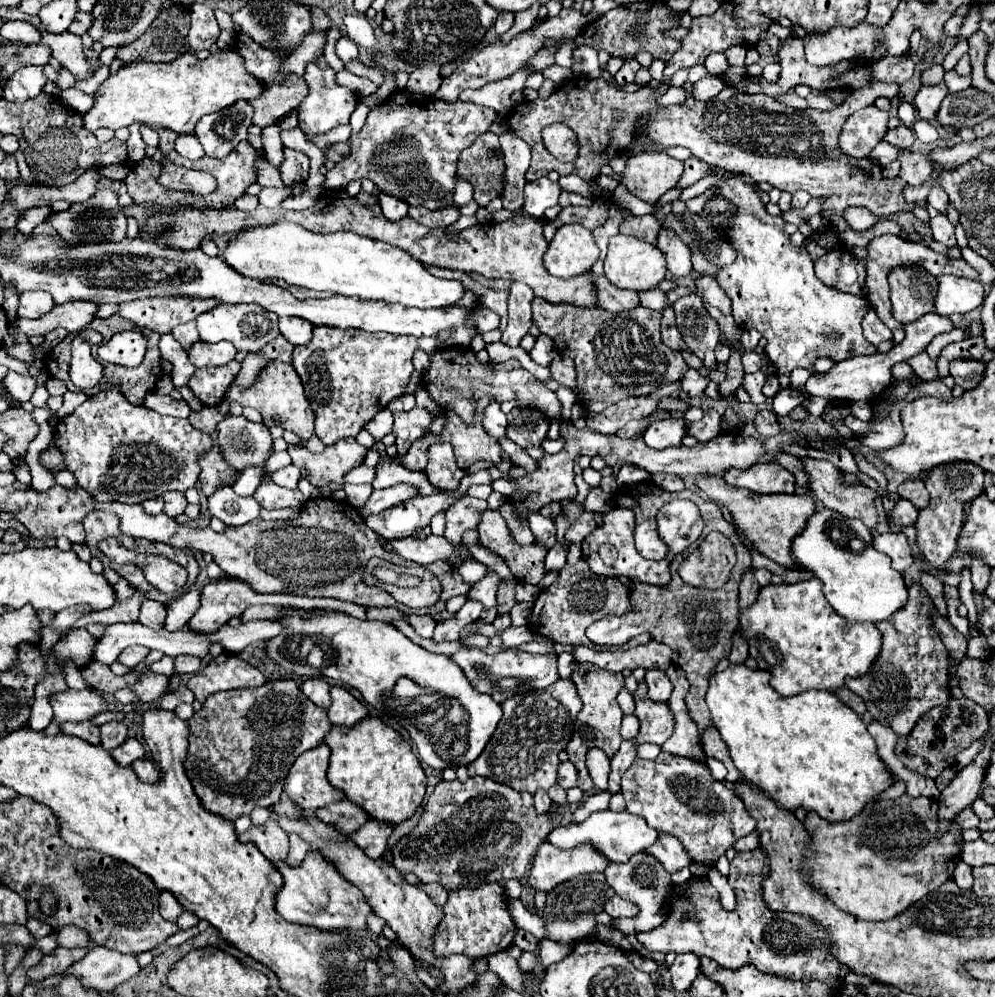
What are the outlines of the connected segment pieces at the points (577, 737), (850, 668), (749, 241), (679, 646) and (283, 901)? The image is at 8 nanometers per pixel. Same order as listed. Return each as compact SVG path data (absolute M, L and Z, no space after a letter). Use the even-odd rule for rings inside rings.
M578 663L574 673L572 673L572 681L578 689L578 695L580 695L584 707L578 713L576 729L574 729L574 735L572 735L566 751L570 755L570 761L578 769L578 787L584 793L588 793L588 791L592 791L594 783L592 783L592 777L590 777L588 767L586 767L586 751L590 747L600 747L608 755L608 759L612 759L616 755L620 743L622 743L620 721L622 721L624 713L622 713L620 705L616 703L616 697L618 697L620 689L624 687L624 677L622 677L622 673L612 673L612 671L600 669L592 663Z
M818 579L800 581L794 585L778 583L762 587L756 603L740 615L740 627L750 645L750 657L756 659L760 669L770 671L770 683L782 697L792 697L808 689L836 691L838 687L844 687L848 677L862 677L866 671L870 671L872 661L878 657L882 647L882 633L876 629L876 625L854 623L840 617L822 595L822 583L818 583Z
M730 179L722 187L716 189L716 195L726 197L728 201L732 201L738 207L736 219L730 221L730 225L728 225L728 237L730 237L732 245L736 247L738 257L732 265L718 271L716 281L732 301L732 315L738 321L738 327L746 329L746 331L756 329L762 337L768 339L766 357L776 367L778 377L780 375L788 377L794 367L804 367L812 375L818 375L814 371L814 363L820 357L830 357L834 363L838 363L842 359L854 357L858 353L872 355L878 351L872 343L866 341L863 335L862 320L870 310L868 299L860 297L860 295L848 295L848 293L834 291L832 287L826 287L822 281L818 281L814 275L810 255L804 251L804 247L794 247L790 243L790 237L782 229L784 219L772 217L766 213L764 203L758 199L758 195L750 183L742 181L742 179ZM832 333L836 333L836 339L828 337Z
M688 489L676 493L674 497L682 497L682 499L692 499L698 509L700 515L704 519L704 528L701 537L694 542L689 548L674 557L670 564L670 572L672 581L664 587L656 587L656 585L646 585L646 583L632 583L634 591L630 595L630 611L626 611L626 615L606 615L606 619L600 619L596 623L592 623L586 629L586 637L590 637L596 645L622 645L628 639L640 635L642 631L648 631L652 635L654 641L658 643L666 643L674 655L672 661L674 665L682 667L688 681L690 681L690 691L686 695L686 705L690 711L690 717L696 721L698 731L702 733L704 727L710 723L710 711L706 707L704 695L708 689L708 677L712 673L712 669L718 665L720 659L730 655L732 649L732 633L738 627L738 615L730 615L736 613L736 605L738 605L738 595L736 589L730 595L730 599L726 595L722 595L722 591L704 591L704 589L694 589L690 585L686 585L680 575L678 575L678 567L682 561L692 552L692 548L698 548L698 545L711 531L720 531L722 535L726 535L734 549L738 549L738 575L732 575L732 581L742 581L742 575L746 573L746 569L750 569L750 553L748 549L742 545L740 539L736 539L734 527L730 525L730 521L724 519L720 507L708 499L698 497L696 493L690 493Z
M310 851L300 867L288 867L286 863L276 863L278 871L284 877L284 887L276 895L278 913L292 923L312 925L322 931L336 929L366 929L366 917L372 913L362 891L348 883L336 869L326 863L326 859L318 851Z

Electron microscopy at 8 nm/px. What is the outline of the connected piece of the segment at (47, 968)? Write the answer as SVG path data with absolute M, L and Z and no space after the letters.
M56 947L52 953L44 955L38 965L28 969L28 979L42 981L42 979L52 977L52 975L62 975L70 965L74 965L76 961L86 957L88 951L90 951L88 947L74 947L74 949Z

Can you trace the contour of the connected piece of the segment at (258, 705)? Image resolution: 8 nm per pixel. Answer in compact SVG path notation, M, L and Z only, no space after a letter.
M292 679L268 681L262 687L254 689L234 689L210 695L202 709L188 721L190 737L188 737L188 755L184 761L188 779L202 805L222 815L228 821L234 821L240 815L250 815L256 807L270 809L276 799L282 797L284 779L290 765L298 755L322 743L324 735L330 731L330 721L326 717L326 709L316 707L296 685Z

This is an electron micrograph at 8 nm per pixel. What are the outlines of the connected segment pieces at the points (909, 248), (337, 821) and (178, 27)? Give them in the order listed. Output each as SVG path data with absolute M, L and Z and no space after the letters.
M882 235L876 237L868 243L868 259L866 259L866 285L868 285L868 299L874 307L874 311L878 313L880 321L890 327L902 327L894 317L892 317L892 307L890 307L890 285L888 285L888 273L894 267L908 267L908 265L922 265L922 269L926 269L930 275L942 275L942 273L956 273L960 277L968 277L968 279L978 279L978 271L974 267L970 267L964 259L950 259L942 253L932 251L926 245L914 243L914 241L906 241L898 235Z
M348 799L318 809L316 817L322 819L324 823L334 823L338 827L338 831L346 833L346 835L358 831L366 821L370 821L366 811L362 811L356 803L350 803Z
M174 5L170 11L162 11L162 15L158 15L148 31L134 43L118 47L116 59L120 59L122 65L134 61L168 63L188 51L188 27L188 11L182 5Z

